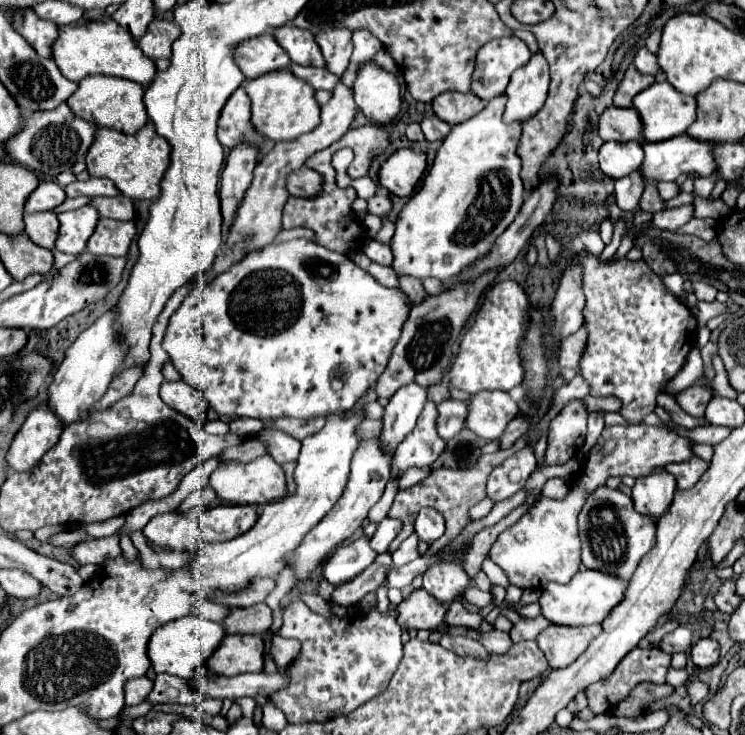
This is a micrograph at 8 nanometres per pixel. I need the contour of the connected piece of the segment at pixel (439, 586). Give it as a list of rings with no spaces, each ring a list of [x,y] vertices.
[[[439,564],[439,568],[429,568],[423,576],[423,588],[437,598],[441,604],[451,604],[469,586],[469,576],[457,564]]]

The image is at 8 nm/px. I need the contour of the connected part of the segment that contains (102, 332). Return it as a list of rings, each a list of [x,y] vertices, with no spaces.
[[[113,310],[105,312],[85,332],[79,334],[79,338],[67,350],[63,362],[59,364],[59,370],[53,376],[53,382],[47,388],[47,406],[63,426],[87,418],[95,402],[99,402],[107,392],[115,370],[123,362],[123,354],[125,350],[113,334]]]

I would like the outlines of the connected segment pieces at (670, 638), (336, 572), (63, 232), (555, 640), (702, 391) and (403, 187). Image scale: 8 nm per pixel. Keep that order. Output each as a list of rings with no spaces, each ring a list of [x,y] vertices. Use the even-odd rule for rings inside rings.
[[[677,626],[673,632],[665,634],[663,640],[659,642],[659,648],[667,654],[677,654],[677,652],[687,652],[689,650],[689,628]],[[675,650],[675,652],[673,652]]]
[[[361,536],[359,540],[351,542],[349,546],[337,548],[327,564],[323,566],[323,576],[331,584],[343,584],[359,576],[367,566],[371,566],[377,558],[377,552],[369,546],[371,538]]]
[[[83,206],[71,212],[57,214],[61,228],[55,242],[55,250],[65,254],[81,254],[85,250],[85,244],[95,230],[95,224],[99,220],[99,214],[93,206]]]
[[[601,624],[591,626],[549,626],[537,636],[537,644],[551,668],[567,668],[581,656],[591,640],[603,632]]]
[[[691,386],[691,388],[685,388],[683,392],[677,394],[677,404],[691,416],[695,418],[703,418],[703,412],[705,412],[705,406],[707,406],[707,400],[711,400],[711,392],[705,388],[705,386]]]
[[[403,148],[393,152],[379,168],[379,184],[395,196],[409,196],[427,166],[427,156],[421,150]]]

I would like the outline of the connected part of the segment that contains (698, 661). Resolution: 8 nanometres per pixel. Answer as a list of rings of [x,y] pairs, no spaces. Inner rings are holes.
[[[711,636],[695,640],[695,644],[691,648],[691,660],[695,666],[709,668],[717,662],[717,658],[719,658],[719,642],[717,640],[713,640]]]

